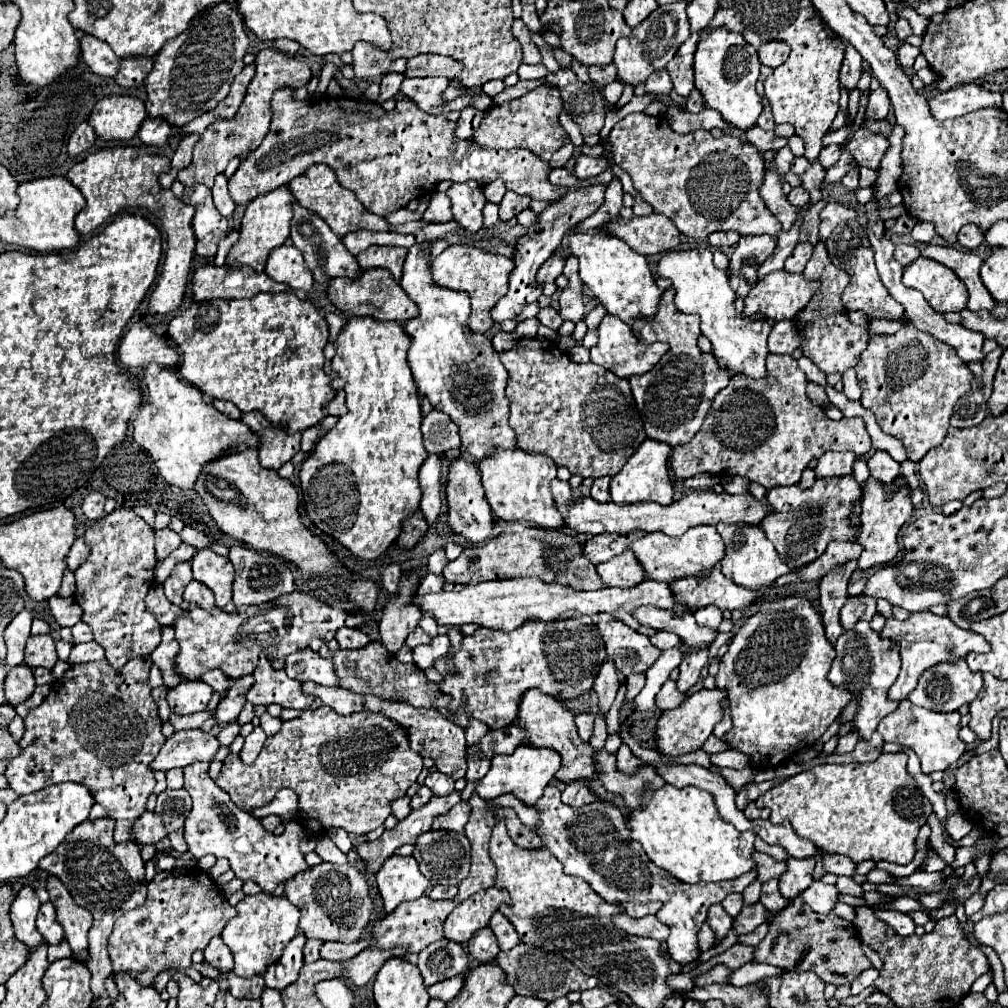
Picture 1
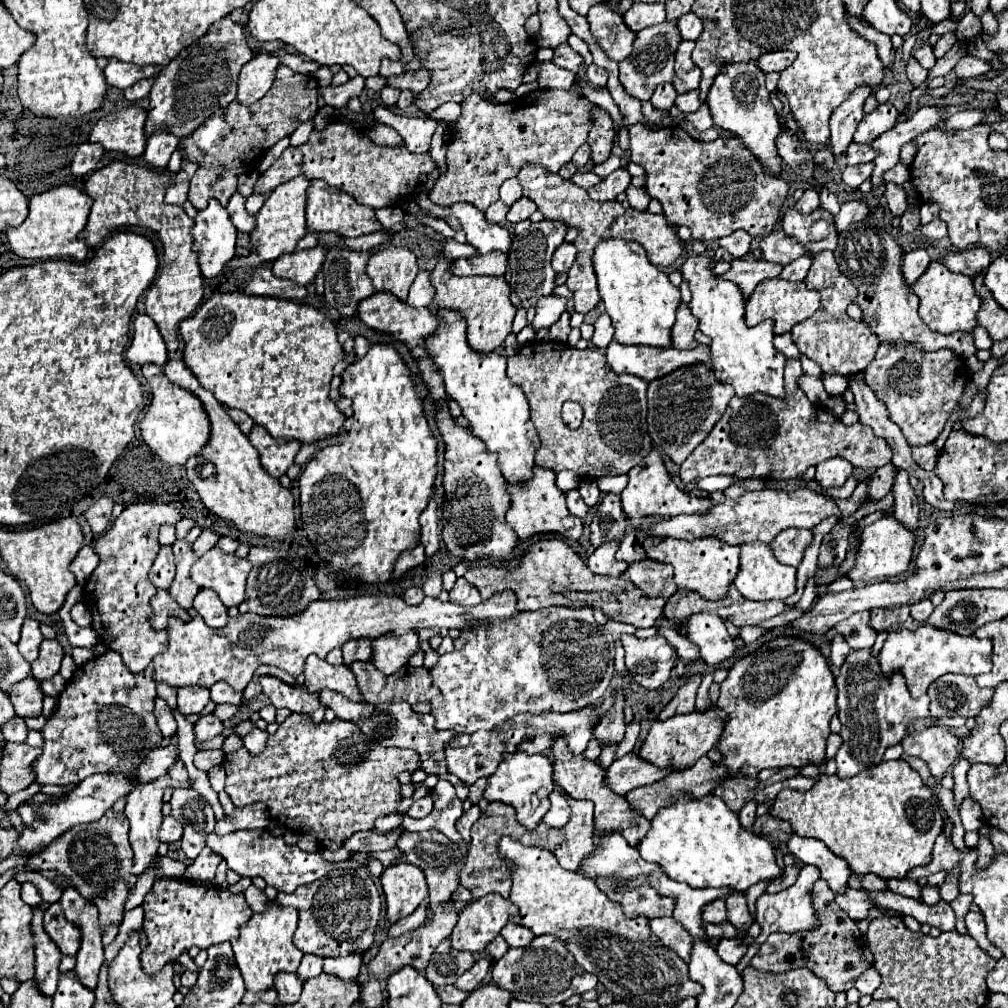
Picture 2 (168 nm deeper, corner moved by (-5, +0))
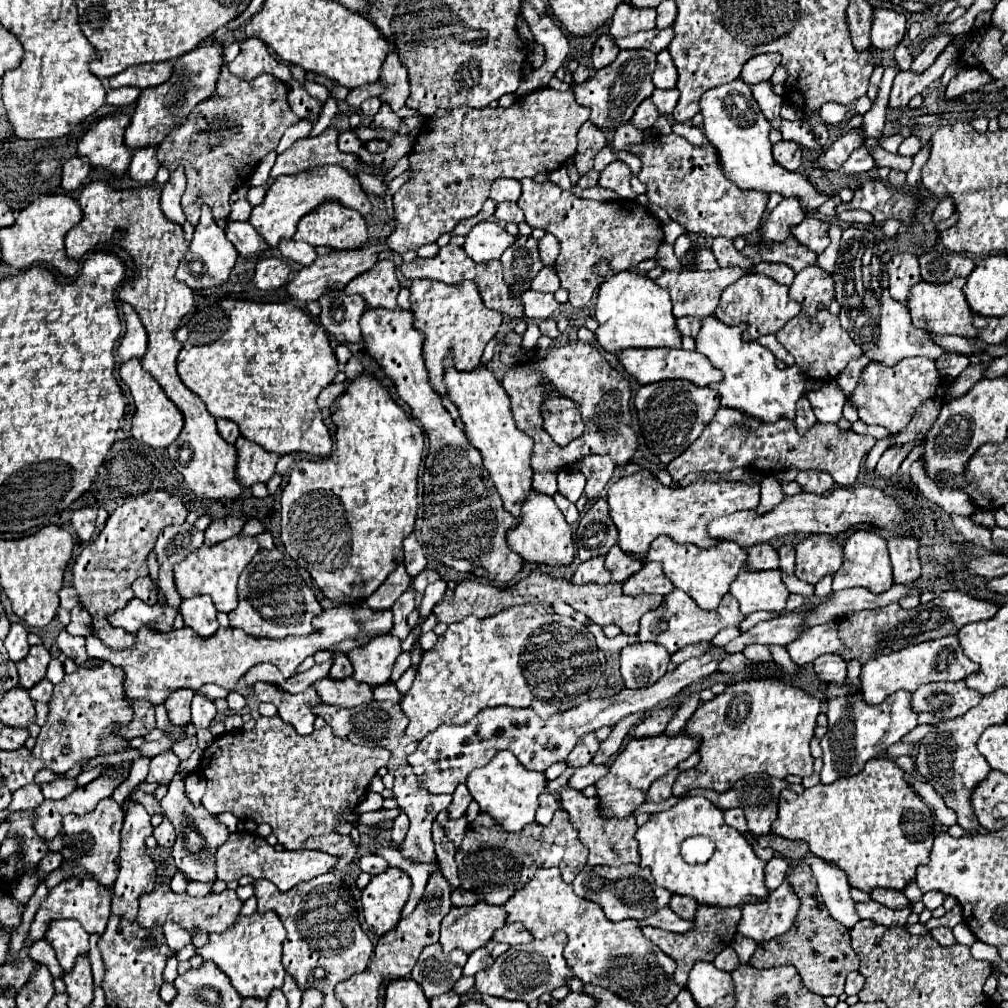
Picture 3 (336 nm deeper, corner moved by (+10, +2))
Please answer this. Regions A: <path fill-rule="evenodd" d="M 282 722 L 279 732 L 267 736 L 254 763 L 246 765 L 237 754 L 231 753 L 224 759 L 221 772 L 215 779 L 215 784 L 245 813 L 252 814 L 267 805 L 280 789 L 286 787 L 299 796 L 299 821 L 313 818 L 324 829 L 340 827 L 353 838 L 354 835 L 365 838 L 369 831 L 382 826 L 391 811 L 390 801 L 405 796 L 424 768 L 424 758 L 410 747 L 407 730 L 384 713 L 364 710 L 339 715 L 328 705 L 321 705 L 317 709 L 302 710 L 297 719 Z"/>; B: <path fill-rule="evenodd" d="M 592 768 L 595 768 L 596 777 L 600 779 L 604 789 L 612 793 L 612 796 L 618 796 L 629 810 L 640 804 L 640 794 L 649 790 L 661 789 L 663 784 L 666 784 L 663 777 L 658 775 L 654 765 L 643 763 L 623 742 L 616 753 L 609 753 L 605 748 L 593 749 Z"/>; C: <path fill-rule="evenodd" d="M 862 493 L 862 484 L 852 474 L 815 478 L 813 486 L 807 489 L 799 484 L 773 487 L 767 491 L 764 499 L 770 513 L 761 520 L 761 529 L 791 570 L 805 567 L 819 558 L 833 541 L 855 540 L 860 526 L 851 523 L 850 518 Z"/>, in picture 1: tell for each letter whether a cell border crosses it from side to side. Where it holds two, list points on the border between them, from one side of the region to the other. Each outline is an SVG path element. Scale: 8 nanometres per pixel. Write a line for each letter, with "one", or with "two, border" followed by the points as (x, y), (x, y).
A: one
B: two, border (616, 753), (615, 764), (627, 774), (631, 774), (642, 762)
C: one

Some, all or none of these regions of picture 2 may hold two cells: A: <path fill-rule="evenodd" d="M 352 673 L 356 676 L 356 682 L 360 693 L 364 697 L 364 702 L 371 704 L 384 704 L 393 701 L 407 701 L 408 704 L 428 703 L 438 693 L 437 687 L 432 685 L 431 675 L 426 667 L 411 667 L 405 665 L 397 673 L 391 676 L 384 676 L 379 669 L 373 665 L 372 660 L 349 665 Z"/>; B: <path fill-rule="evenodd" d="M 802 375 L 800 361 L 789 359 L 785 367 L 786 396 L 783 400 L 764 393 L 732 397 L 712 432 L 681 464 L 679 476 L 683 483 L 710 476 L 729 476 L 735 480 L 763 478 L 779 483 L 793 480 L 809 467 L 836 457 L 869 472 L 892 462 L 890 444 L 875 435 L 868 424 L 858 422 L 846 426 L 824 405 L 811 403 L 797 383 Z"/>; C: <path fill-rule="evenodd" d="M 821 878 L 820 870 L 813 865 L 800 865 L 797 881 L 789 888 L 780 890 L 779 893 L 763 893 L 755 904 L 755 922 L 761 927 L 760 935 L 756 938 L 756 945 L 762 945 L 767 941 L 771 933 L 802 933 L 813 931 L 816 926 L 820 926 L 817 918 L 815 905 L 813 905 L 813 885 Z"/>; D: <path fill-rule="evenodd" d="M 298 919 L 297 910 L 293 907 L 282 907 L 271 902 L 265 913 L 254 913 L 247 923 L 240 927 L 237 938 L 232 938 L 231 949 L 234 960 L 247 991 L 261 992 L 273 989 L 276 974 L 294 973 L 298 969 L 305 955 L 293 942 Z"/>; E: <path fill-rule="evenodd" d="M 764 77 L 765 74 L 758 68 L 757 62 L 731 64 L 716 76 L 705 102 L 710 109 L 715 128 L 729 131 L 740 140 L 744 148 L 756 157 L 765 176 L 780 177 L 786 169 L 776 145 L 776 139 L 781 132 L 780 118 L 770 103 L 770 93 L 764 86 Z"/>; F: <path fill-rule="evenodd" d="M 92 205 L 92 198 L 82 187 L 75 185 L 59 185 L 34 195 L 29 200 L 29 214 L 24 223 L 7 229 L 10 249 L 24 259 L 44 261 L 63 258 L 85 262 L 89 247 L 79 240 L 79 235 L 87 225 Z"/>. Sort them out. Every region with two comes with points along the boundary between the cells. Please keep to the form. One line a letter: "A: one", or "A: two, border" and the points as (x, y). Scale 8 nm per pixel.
A: one
B: one
C: one
D: one
E: one
F: one

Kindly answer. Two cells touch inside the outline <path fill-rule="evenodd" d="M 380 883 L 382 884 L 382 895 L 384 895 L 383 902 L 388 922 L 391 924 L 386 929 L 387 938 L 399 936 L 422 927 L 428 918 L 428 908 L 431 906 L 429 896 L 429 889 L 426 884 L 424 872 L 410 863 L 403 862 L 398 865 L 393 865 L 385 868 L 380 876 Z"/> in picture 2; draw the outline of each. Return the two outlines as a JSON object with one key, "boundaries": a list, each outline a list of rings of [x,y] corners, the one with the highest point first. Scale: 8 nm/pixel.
{"boundaries":[[[[405,861],[385,868],[379,881],[390,924],[410,915],[429,896],[424,872]]],[[[428,897],[423,899],[414,912],[407,915],[407,917],[403,917],[403,919],[399,919],[399,921],[391,924],[389,928],[386,929],[387,938],[396,937],[400,934],[417,929],[418,927],[422,927],[428,918],[427,910],[430,906],[430,899]]]]}

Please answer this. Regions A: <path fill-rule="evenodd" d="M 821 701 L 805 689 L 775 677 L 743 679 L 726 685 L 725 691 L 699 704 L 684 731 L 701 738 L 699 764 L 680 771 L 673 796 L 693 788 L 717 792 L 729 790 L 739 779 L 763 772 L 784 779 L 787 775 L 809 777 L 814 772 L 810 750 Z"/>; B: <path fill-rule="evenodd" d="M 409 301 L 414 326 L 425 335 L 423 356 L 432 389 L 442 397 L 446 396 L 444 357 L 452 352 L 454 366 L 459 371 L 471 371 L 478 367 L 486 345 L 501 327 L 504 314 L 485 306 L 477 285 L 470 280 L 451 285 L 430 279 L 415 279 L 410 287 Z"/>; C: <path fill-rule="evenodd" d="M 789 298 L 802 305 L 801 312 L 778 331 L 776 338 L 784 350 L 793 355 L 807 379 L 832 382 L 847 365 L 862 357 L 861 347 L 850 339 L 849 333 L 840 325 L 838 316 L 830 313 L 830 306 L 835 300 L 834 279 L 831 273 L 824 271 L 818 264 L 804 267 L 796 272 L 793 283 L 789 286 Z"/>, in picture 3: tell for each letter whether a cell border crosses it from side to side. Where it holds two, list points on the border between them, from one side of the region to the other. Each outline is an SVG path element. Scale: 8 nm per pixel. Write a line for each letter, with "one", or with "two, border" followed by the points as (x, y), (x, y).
A: one
B: one
C: one

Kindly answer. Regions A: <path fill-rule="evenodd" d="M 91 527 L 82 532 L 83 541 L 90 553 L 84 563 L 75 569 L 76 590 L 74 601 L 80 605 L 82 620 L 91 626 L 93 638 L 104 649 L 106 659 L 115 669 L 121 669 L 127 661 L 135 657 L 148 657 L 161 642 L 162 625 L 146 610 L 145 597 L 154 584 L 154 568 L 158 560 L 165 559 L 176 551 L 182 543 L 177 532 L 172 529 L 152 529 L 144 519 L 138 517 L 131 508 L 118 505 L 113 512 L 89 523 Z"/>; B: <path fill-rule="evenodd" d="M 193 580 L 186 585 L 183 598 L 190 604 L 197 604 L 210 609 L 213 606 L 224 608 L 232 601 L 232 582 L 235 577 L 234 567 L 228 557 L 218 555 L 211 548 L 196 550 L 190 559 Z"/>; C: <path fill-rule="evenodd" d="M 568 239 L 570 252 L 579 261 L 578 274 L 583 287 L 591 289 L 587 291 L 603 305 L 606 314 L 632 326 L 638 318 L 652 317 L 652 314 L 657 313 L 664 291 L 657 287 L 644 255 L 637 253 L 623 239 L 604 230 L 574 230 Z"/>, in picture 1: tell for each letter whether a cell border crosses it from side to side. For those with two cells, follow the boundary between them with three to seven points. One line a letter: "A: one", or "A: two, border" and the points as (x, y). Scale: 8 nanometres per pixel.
A: two, border (156, 530), (154, 532), (154, 548), (158, 559)
B: two, border (193, 579), (195, 578), (202, 582), (210, 590), (214, 605)
C: one

